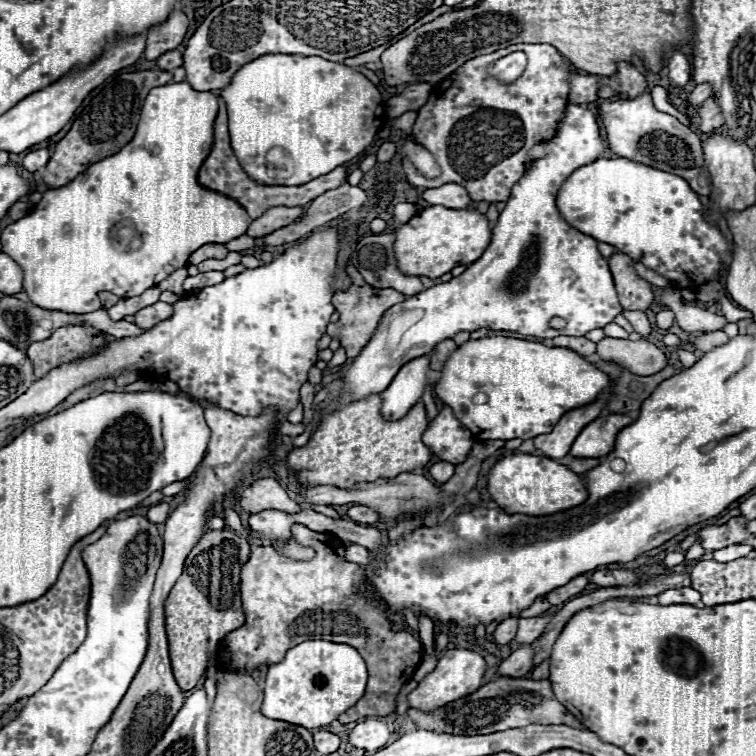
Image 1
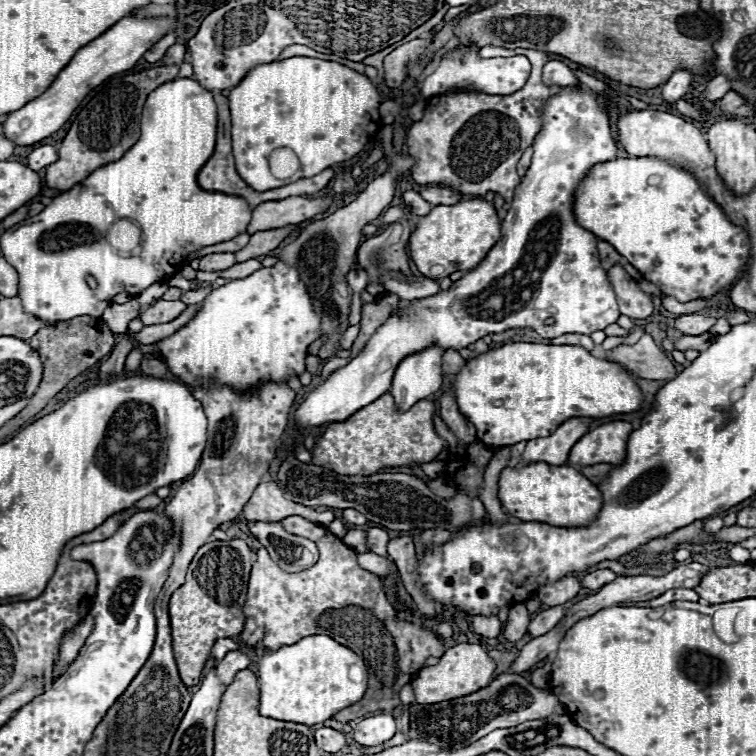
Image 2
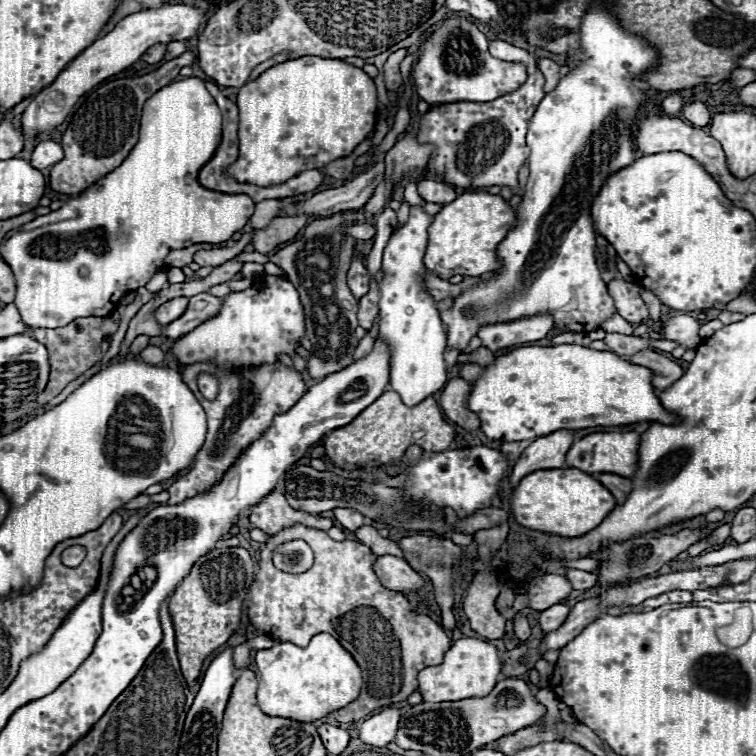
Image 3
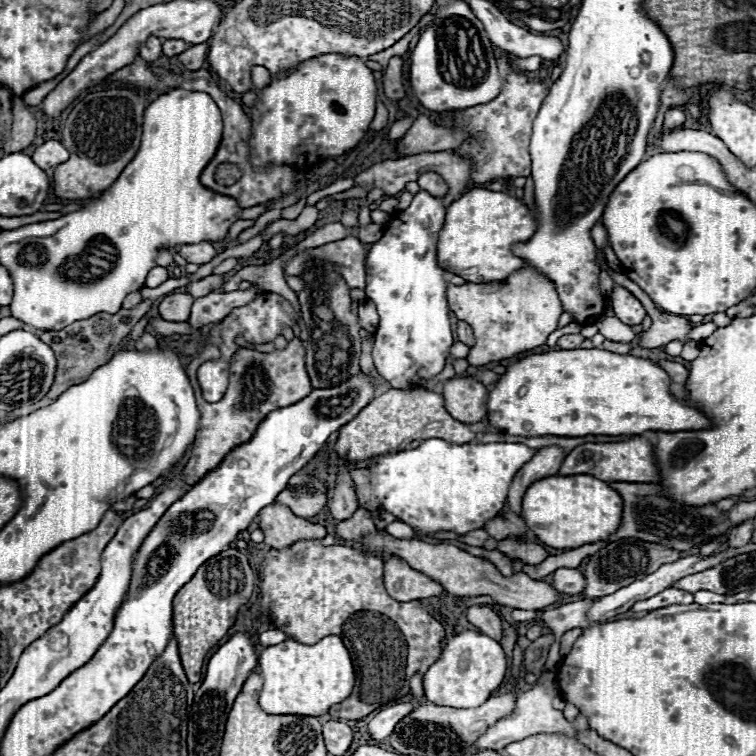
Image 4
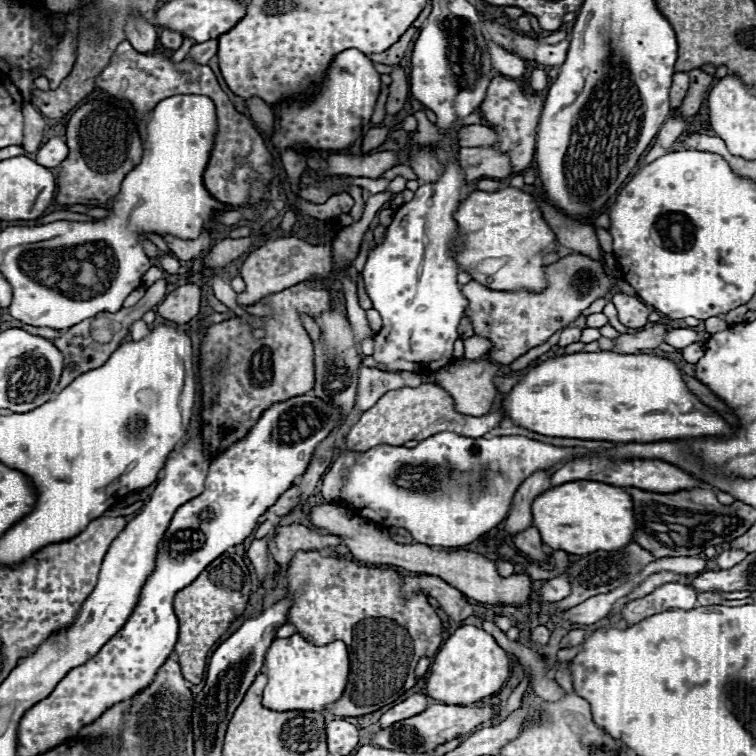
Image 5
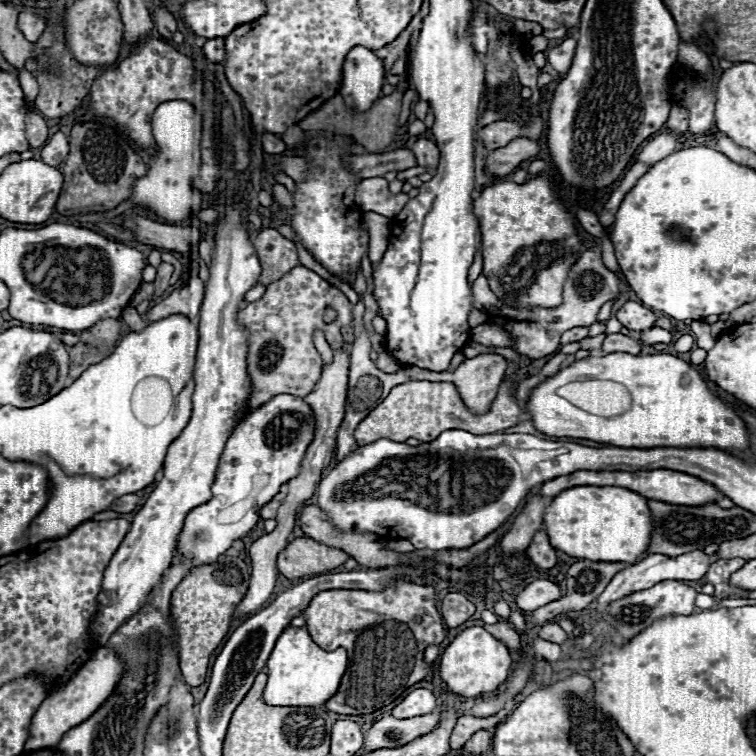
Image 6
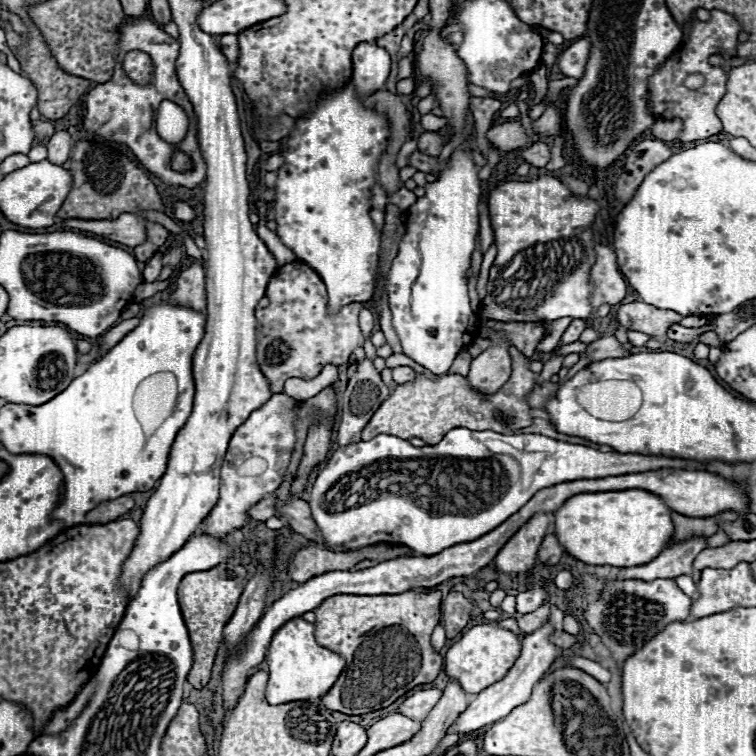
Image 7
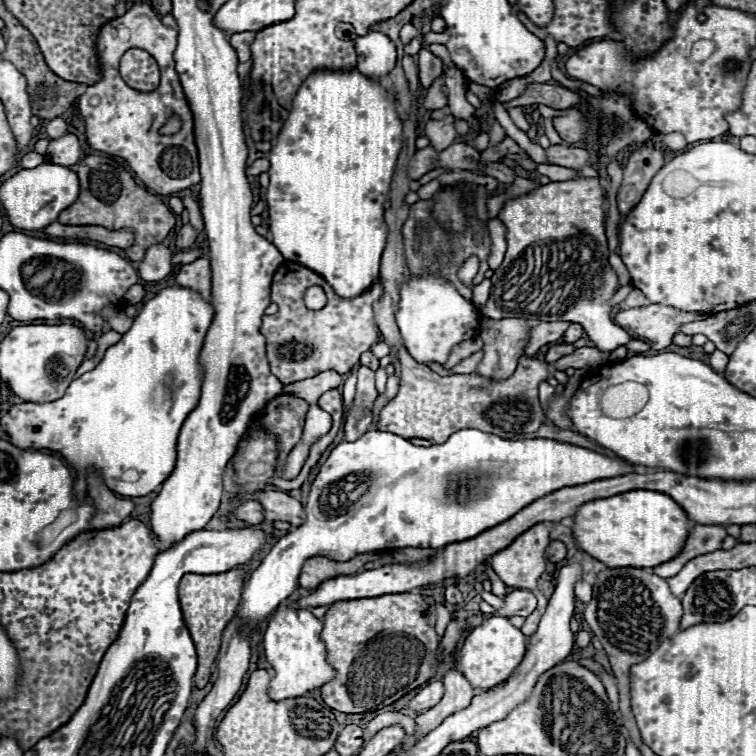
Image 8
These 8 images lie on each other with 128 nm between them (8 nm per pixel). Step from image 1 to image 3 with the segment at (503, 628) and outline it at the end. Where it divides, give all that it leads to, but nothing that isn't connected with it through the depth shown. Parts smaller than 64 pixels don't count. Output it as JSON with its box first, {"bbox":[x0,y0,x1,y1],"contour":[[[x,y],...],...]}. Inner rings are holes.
{"bbox":[512,612,530,642],"contour":[[[516,612],[516,616],[512,618],[512,624],[514,624],[514,636],[520,642],[524,642],[530,636],[530,624],[528,624],[526,616],[522,612]]]}

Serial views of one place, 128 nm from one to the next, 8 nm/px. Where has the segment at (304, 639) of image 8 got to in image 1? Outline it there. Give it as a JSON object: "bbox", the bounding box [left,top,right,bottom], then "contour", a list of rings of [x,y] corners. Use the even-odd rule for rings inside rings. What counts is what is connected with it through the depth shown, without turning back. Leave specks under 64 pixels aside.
{"bbox":[262,640,366,728],"contour":[[[306,640],[290,648],[282,662],[268,666],[262,714],[304,728],[328,726],[362,698],[366,678],[366,664],[356,648],[328,640]]]}

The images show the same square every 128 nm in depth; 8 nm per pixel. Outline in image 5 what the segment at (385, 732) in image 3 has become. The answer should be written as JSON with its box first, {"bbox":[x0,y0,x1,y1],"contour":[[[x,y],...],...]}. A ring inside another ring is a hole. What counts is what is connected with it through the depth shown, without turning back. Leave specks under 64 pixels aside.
{"bbox":[378,694,428,728],"contour":[[[414,694],[410,698],[406,698],[404,702],[396,704],[394,708],[390,708],[388,712],[384,712],[378,720],[380,728],[388,728],[388,724],[394,724],[394,722],[400,722],[404,718],[410,718],[410,716],[416,716],[420,712],[424,712],[424,708],[428,706],[428,698],[424,694]]]}

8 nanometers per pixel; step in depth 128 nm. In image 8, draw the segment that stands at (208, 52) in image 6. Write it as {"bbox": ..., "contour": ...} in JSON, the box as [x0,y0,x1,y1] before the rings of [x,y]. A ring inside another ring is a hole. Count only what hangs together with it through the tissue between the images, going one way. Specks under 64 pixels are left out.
{"bbox":[230,32,256,62],"contour":[[[240,32],[240,34],[230,36],[230,44],[232,44],[232,48],[236,48],[240,62],[250,60],[250,44],[252,44],[254,36],[256,36],[256,32]]]}

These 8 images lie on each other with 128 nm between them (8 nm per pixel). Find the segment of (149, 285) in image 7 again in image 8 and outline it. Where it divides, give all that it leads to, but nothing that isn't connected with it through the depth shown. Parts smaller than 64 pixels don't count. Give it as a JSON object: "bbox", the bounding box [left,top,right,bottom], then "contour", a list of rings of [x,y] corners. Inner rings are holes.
{"bbox":[126,284,146,304],"contour":[[[134,284],[128,292],[126,292],[126,304],[138,304],[142,298],[146,296],[146,290],[144,290],[144,286],[140,286],[140,284]]]}

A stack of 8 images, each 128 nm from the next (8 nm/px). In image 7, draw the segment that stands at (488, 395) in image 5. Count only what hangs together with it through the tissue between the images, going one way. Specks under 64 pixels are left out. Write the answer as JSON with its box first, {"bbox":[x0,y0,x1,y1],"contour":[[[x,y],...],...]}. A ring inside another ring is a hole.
{"bbox":[394,332,510,394],"contour":[[[492,332],[490,340],[494,344],[472,360],[470,372],[464,376],[470,388],[484,394],[496,392],[510,378],[508,340],[500,332]],[[398,366],[394,368],[394,382],[396,384],[404,384],[404,382],[412,382],[416,380],[416,372],[410,368],[410,366]]]}

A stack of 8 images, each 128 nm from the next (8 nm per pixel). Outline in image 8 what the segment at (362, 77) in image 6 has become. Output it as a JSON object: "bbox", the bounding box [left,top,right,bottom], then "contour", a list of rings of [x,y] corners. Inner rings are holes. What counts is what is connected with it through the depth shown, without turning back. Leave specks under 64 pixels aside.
{"bbox":[356,32,396,80],"contour":[[[368,32],[366,36],[360,36],[356,40],[356,52],[362,56],[362,62],[358,56],[356,68],[360,68],[364,76],[372,76],[372,80],[380,80],[396,64],[396,46],[382,32]]]}

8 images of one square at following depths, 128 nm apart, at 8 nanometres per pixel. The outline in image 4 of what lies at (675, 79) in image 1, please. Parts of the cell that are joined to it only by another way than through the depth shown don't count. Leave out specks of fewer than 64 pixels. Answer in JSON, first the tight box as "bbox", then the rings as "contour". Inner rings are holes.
{"bbox":[664,108,686,132],"contour":[[[668,108],[664,114],[664,132],[680,128],[684,124],[684,120],[686,120],[686,114],[680,108]]]}

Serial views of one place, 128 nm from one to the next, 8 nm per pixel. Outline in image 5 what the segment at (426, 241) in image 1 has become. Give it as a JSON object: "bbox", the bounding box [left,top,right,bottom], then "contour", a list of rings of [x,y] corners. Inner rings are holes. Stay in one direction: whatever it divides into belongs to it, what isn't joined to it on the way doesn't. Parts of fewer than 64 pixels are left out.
{"bbox":[454,188,558,292],"contour":[[[504,188],[504,190],[496,190],[496,192],[476,190],[466,200],[460,202],[460,208],[456,208],[456,224],[460,224],[460,236],[456,240],[454,260],[456,260],[458,268],[462,266],[462,268],[470,270],[472,280],[480,280],[480,284],[484,284],[492,290],[520,290],[520,288],[524,288],[528,292],[542,292],[546,288],[546,278],[544,278],[546,262],[544,262],[544,258],[552,252],[558,252],[558,246],[556,246],[554,232],[544,222],[542,214],[530,194],[524,194],[516,188]],[[486,258],[506,258],[506,264],[492,274],[492,280],[476,274],[472,270],[474,264],[478,264]]]}

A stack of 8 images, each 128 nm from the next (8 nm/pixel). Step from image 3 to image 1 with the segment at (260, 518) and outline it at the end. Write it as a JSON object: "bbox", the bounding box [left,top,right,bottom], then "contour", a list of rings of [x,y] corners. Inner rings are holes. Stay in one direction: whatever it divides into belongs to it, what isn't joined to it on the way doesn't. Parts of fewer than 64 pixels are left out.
{"bbox":[240,478,300,514],"contour":[[[260,478],[252,486],[244,488],[240,492],[240,506],[250,514],[256,514],[268,508],[284,510],[284,512],[300,510],[300,506],[288,498],[286,490],[274,478]]]}

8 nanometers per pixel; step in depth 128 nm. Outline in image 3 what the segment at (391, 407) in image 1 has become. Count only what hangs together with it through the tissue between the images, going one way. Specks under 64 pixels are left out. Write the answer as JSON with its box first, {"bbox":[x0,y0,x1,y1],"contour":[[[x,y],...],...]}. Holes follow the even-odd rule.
{"bbox":[380,206,446,406],"contour":[[[420,206],[410,208],[408,222],[396,230],[384,248],[382,270],[384,280],[380,286],[380,336],[390,344],[392,360],[390,360],[390,386],[400,394],[406,406],[416,406],[424,398],[432,396],[446,384],[446,330],[440,320],[436,302],[428,292],[422,290],[424,268],[424,252],[428,244],[428,226],[432,224],[432,216],[428,216]]]}

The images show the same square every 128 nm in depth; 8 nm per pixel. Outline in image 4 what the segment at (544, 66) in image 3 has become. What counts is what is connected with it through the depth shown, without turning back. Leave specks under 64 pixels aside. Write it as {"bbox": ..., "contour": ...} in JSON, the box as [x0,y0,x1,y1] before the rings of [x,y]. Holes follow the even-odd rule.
{"bbox":[510,56,544,72],"contour":[[[530,56],[530,58],[510,58],[510,62],[512,62],[516,68],[524,70],[524,72],[534,72],[534,70],[538,70],[538,68],[544,66],[544,60],[542,60],[540,56]]]}

